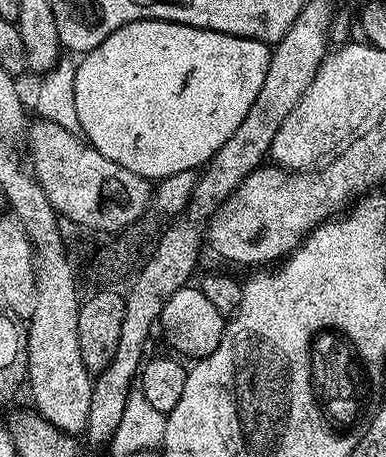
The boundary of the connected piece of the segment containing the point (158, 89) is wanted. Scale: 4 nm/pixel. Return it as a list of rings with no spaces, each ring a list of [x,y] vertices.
[[[133,20],[130,24],[120,26],[115,32],[110,32],[100,41],[91,52],[77,61],[74,70],[74,105],[76,114],[80,118],[82,136],[88,141],[90,147],[100,150],[104,158],[112,158],[124,170],[132,170],[132,174],[140,174],[145,180],[157,182],[168,178],[172,174],[192,172],[201,169],[232,138],[236,126],[244,122],[244,114],[252,110],[252,104],[256,102],[256,94],[260,94],[260,86],[264,86],[264,74],[268,74],[270,65],[271,45],[259,40],[240,38],[223,32],[213,32],[207,28],[193,28],[187,24],[177,24],[171,20]]]

